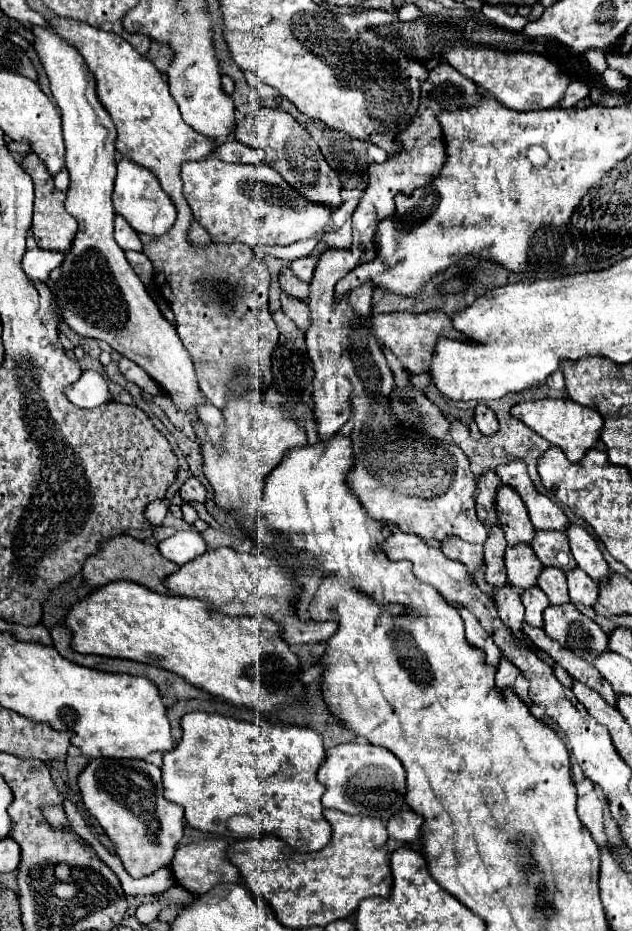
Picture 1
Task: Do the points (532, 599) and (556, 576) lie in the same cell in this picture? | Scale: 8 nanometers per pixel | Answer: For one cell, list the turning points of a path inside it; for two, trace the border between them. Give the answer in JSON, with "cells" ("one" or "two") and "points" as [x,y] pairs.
{"cells":"two","points":[[538,585],[538,587],[541,590],[543,590],[543,592],[547,595],[550,605]]}

